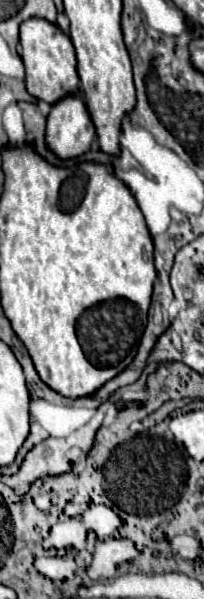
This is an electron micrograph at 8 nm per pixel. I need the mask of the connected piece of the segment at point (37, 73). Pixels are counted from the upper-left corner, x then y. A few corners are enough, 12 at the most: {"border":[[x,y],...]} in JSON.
{"border":[[52,22],[20,26],[26,88],[50,106],[76,96],[70,38]]}

